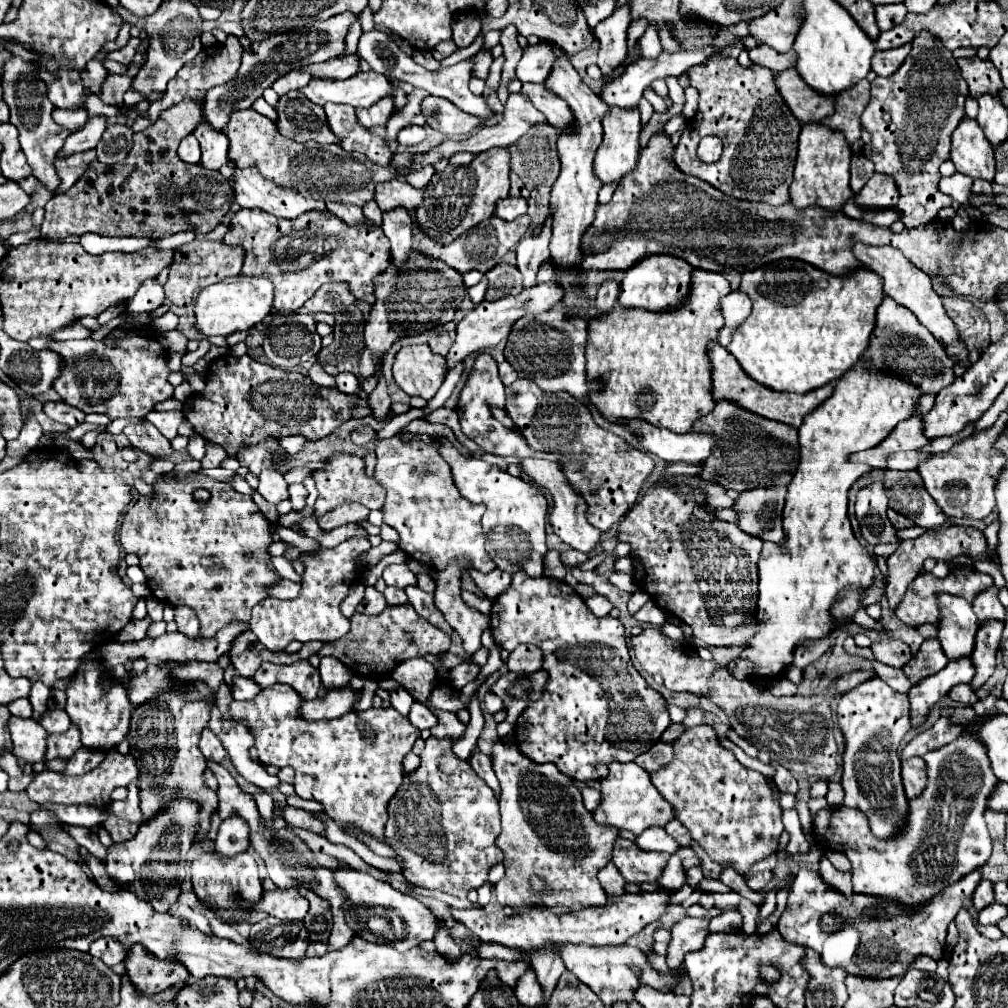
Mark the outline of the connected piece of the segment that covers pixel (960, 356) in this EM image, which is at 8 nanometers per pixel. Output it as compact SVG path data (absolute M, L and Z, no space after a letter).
M860 243L860 245L854 245L854 255L856 255L856 259L858 259L862 265L866 265L868 269L872 269L874 273L878 273L878 275L884 279L884 293L886 293L886 295L890 295L896 303L908 307L908 309L918 317L918 321L920 321L926 329L930 329L930 333L934 333L934 337L938 337L938 339L944 343L946 351L948 351L952 357L956 357L956 361L968 363L968 359L966 359L966 357L968 357L968 351L966 351L964 343L960 341L958 331L956 331L952 319L946 315L944 305L942 305L938 293L934 291L930 277L928 277L922 269L918 269L910 259L906 259L906 257L902 255L902 251L898 251L898 249L894 249L894 247L888 247L888 245L886 245L886 247L876 247L876 245Z

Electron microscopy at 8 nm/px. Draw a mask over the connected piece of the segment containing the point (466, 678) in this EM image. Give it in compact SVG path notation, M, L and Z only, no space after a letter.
M462 663L462 665L458 665L458 667L454 667L454 669L450 671L450 683L454 685L454 689L458 689L460 685L464 687L464 685L470 683L472 679L476 679L478 671L480 671L480 665Z

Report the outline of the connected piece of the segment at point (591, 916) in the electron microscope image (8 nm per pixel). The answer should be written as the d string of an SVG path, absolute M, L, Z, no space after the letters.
M658 889L652 893L640 891L640 893L624 893L618 903L608 901L606 905L598 909L580 909L578 913L564 913L556 915L550 909L528 909L516 913L516 915L504 915L504 913L484 913L480 909L472 911L456 911L454 919L462 921L468 929L472 929L474 935L478 935L482 941L494 941L518 949L530 949L530 965L534 967L540 985L544 987L546 1001L550 999L550 993L558 981L558 977L566 971L562 961L558 961L558 953L550 953L550 945L622 945L632 935L640 933L648 923L660 919L668 913L670 897L674 891Z

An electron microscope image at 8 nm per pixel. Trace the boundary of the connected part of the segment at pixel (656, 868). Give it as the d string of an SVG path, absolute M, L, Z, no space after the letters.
M618 837L614 843L614 865L618 865L620 873L628 883L654 883L656 877L666 867L670 859L668 853L646 853L634 845L634 841Z

